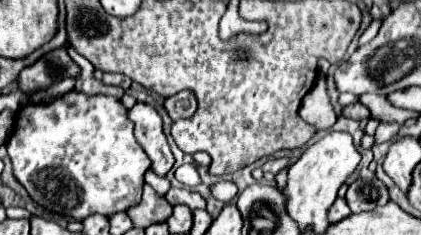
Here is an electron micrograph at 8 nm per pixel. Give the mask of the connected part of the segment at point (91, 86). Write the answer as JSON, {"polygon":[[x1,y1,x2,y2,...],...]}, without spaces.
{"polygon":[[68,46,68,54,82,68,74,90,80,90,82,94,108,94,108,96,114,96,114,98,122,98,124,90,120,86,104,86,100,80,94,80,92,64,86,58,82,58,72,46]]}

